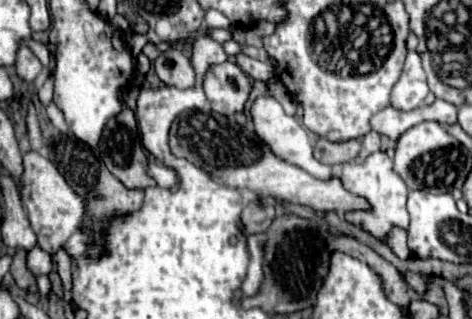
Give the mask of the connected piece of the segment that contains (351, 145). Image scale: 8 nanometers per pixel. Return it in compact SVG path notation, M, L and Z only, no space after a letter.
M318 138L314 144L314 158L324 164L344 164L358 156L360 140L342 140L330 142L326 138Z

